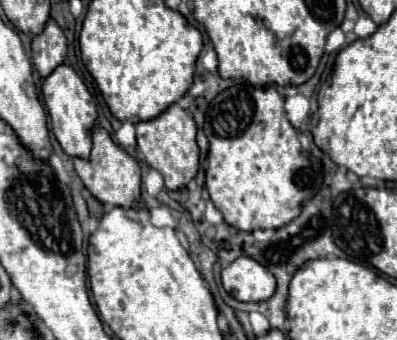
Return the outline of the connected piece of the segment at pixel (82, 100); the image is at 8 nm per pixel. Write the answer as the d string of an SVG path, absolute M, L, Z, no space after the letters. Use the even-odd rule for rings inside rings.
M59 64L59 68L55 68L55 72L51 72L47 78L41 80L41 92L43 92L45 106L49 110L51 130L53 130L55 138L59 140L59 144L63 146L63 150L69 156L87 158L91 152L89 134L97 120L97 108L95 108L95 102L87 90L87 86L79 78L79 74L69 64Z

